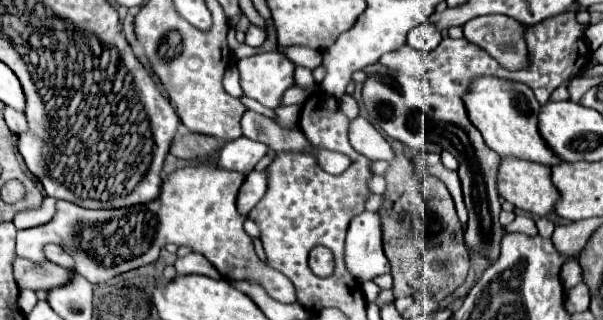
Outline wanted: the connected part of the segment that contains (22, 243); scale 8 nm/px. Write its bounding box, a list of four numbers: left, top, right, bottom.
[16,164,296,304]

